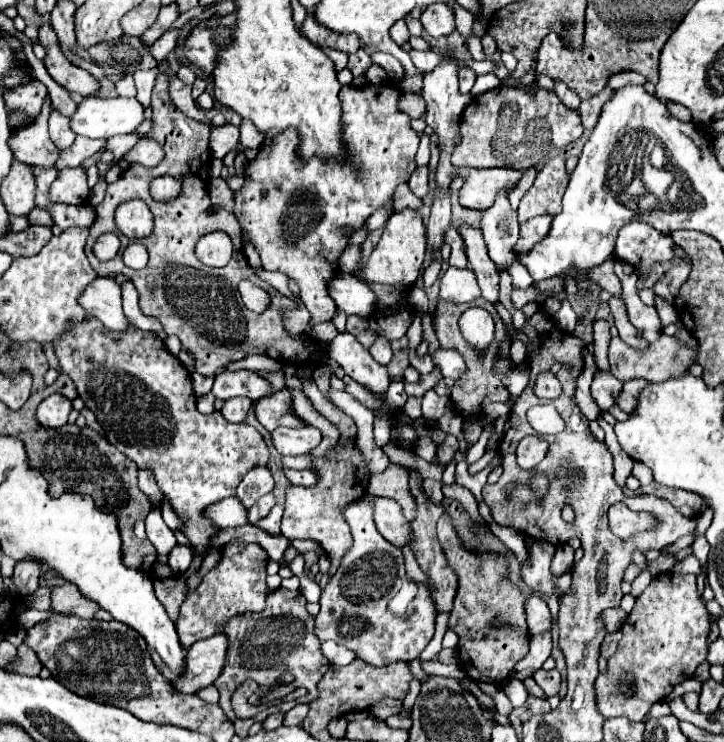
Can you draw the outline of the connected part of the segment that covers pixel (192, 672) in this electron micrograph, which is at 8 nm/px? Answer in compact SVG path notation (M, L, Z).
M220 632L192 644L186 652L184 676L180 676L180 680L172 680L172 686L182 694L196 694L198 690L210 686L224 668L226 646L228 640Z

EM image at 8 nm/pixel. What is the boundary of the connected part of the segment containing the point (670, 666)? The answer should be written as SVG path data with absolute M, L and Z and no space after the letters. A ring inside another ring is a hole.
M670 572L652 578L622 626L622 640L608 658L608 670L596 678L600 714L606 720L624 716L640 722L654 702L668 698L676 684L694 676L708 654L708 632L708 610L700 600L694 576Z

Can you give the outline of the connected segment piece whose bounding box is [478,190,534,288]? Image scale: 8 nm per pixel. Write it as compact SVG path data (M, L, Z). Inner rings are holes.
M500 192L496 196L496 202L482 212L480 226L482 236L488 246L488 254L496 264L508 264L510 266L510 276L512 284L516 288L528 288L532 286L532 278L528 276L526 268L518 262L518 254L512 252L510 248L518 240L518 214L512 210L508 202L508 192Z

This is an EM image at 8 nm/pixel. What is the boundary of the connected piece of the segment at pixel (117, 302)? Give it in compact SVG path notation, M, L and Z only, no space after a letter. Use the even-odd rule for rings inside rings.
M94 278L80 294L80 306L88 316L98 318L110 330L128 328L128 320L122 312L120 286L112 278Z

